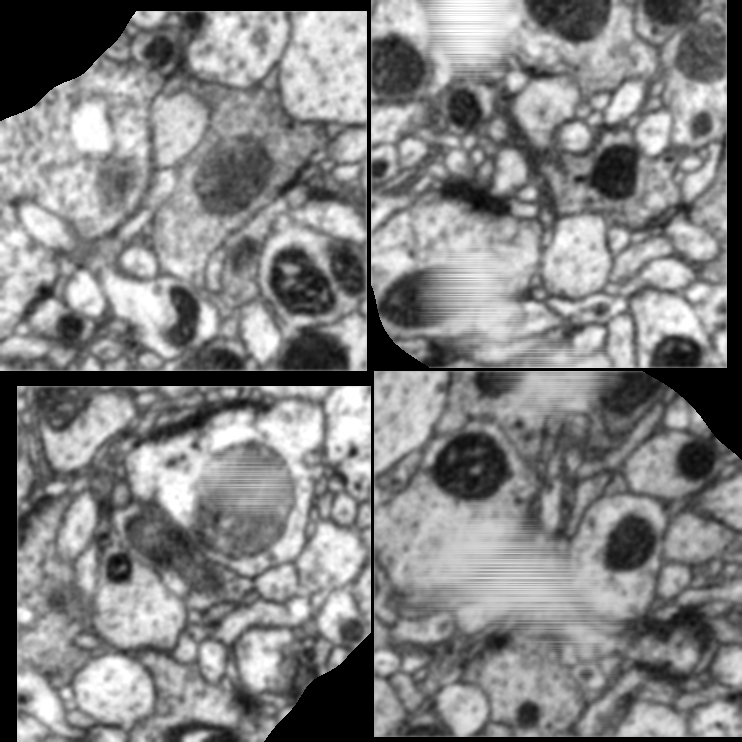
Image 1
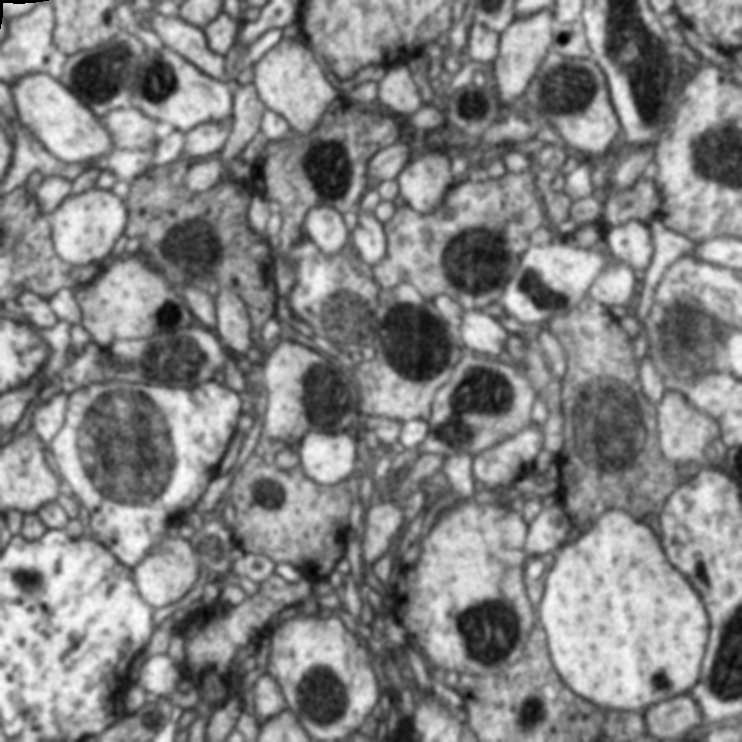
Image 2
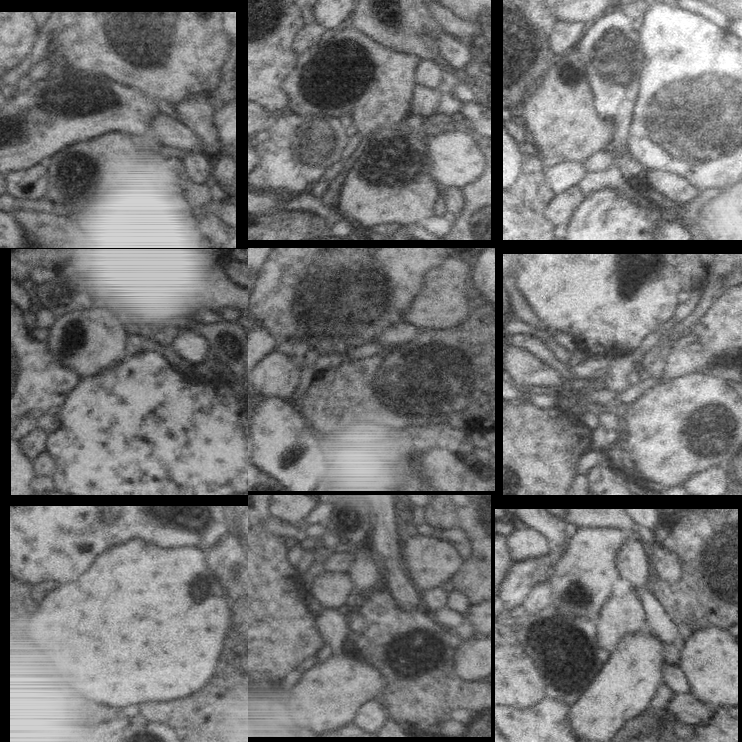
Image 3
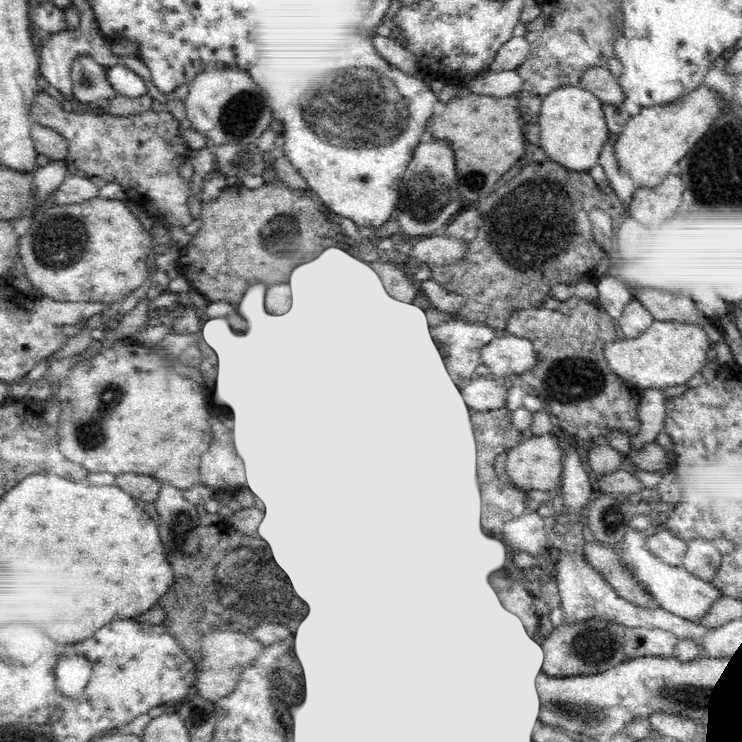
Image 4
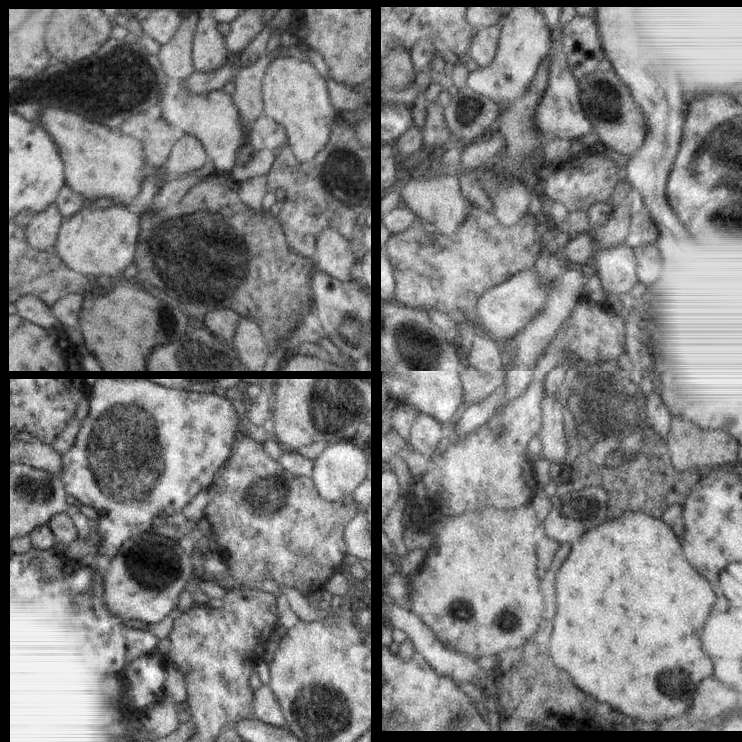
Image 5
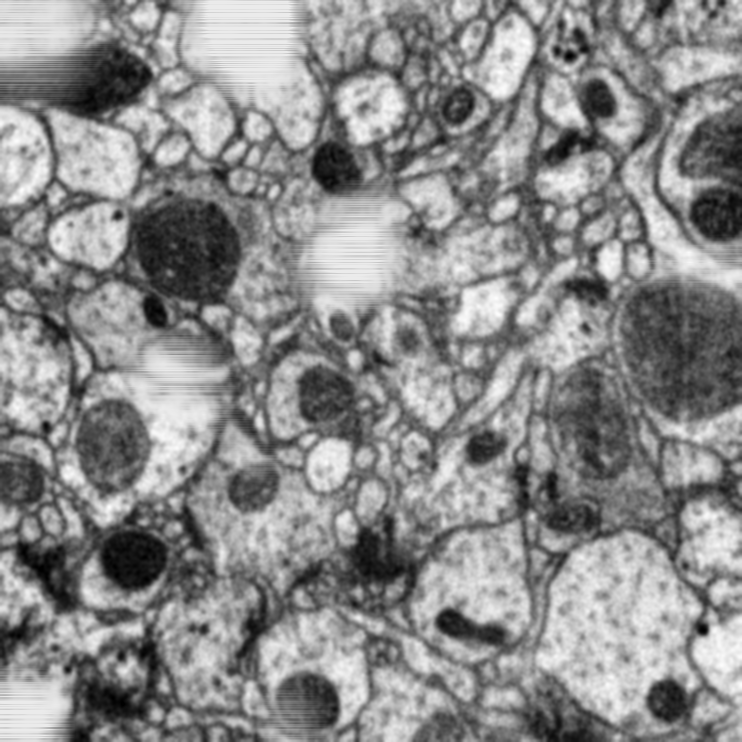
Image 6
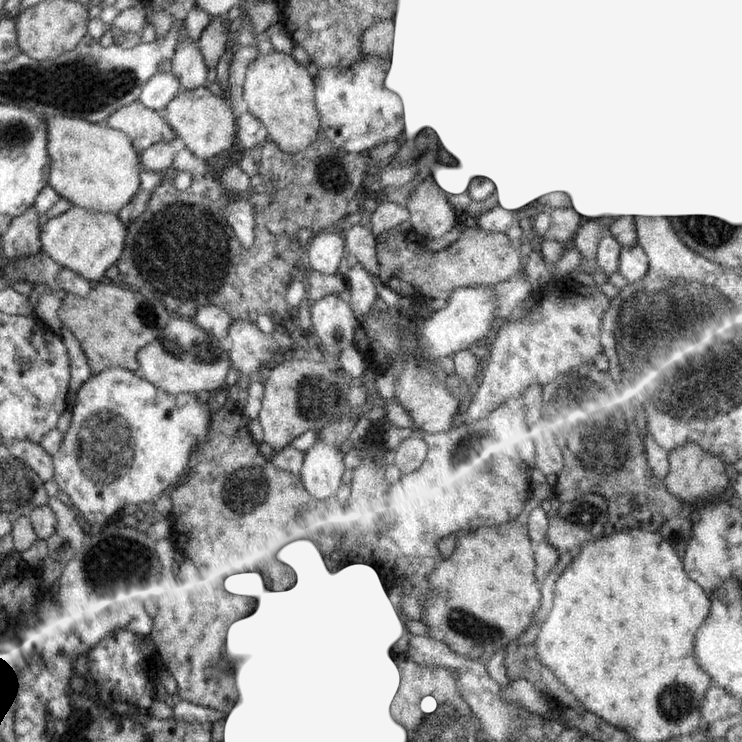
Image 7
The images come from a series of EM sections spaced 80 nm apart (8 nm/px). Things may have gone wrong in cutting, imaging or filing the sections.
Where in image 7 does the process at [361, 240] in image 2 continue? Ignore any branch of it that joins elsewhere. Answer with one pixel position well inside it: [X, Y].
[364, 292]

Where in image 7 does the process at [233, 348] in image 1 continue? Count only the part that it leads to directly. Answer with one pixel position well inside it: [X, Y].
[479, 258]

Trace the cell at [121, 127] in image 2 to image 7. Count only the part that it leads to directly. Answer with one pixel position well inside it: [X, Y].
[145, 127]

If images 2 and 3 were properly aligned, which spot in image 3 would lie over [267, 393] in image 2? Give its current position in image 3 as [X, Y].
[389, 220]

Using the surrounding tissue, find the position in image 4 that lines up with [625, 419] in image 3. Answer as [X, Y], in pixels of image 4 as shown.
[141, 275]

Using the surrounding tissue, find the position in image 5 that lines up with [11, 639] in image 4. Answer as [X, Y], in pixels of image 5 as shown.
[724, 650]

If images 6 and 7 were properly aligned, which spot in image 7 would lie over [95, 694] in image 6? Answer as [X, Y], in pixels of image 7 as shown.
[100, 692]

